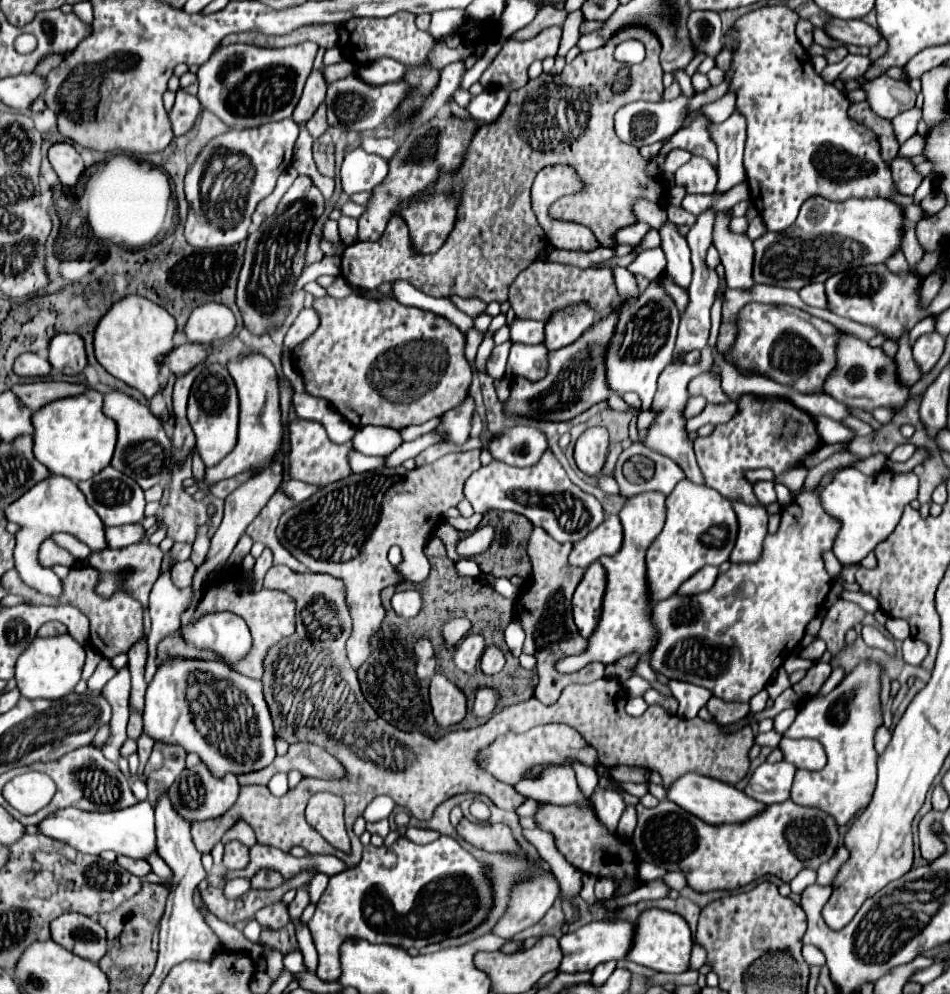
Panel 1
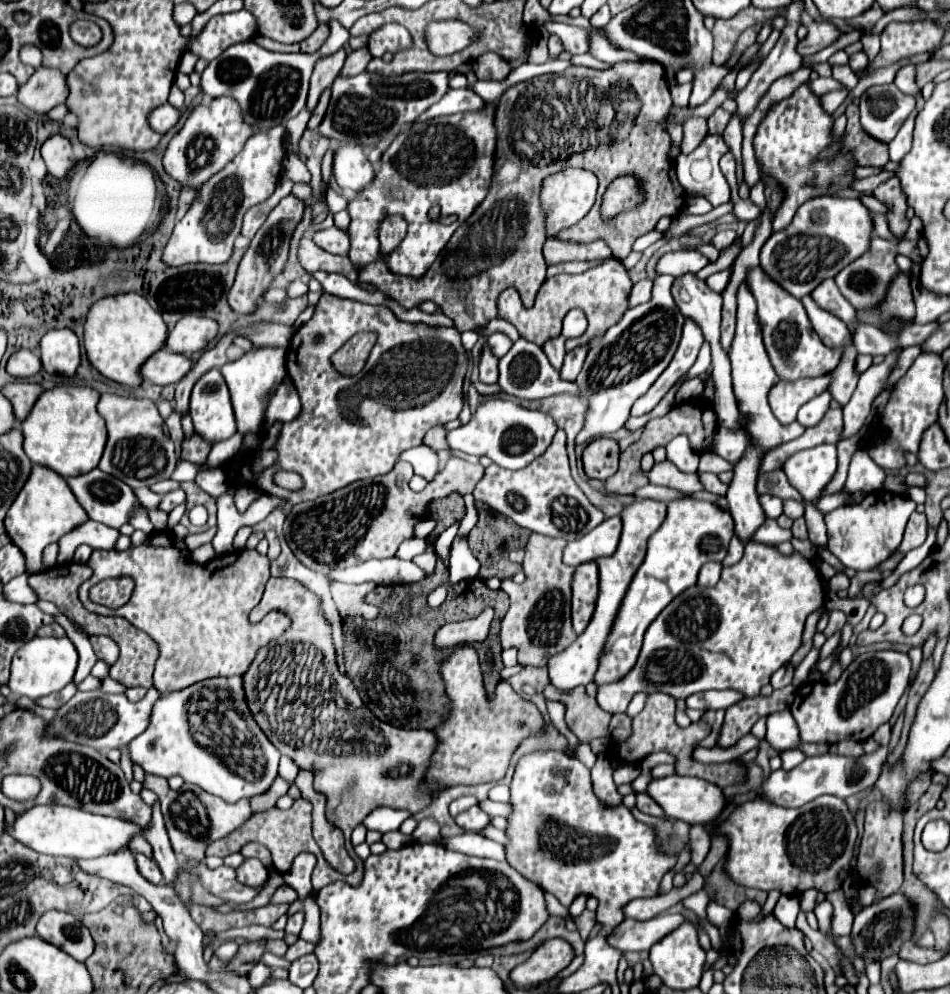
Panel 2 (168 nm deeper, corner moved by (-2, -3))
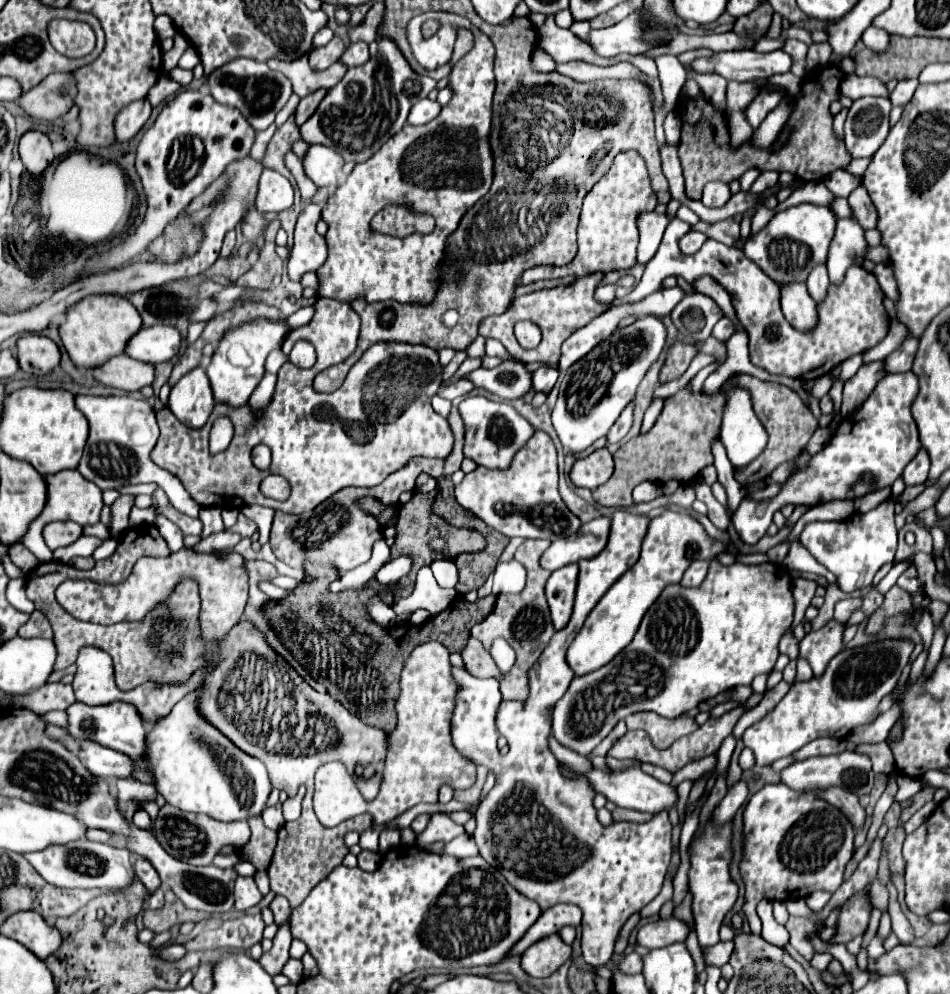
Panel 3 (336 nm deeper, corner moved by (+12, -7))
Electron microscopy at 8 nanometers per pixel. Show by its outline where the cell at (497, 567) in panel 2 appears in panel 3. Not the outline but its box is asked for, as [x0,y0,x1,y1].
[456,526,510,592]

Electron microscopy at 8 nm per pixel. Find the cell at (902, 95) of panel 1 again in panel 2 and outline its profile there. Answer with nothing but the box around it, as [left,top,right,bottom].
[860,84,916,144]

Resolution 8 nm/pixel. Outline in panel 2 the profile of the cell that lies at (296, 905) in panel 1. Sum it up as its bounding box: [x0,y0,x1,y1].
[286,912,304,936]

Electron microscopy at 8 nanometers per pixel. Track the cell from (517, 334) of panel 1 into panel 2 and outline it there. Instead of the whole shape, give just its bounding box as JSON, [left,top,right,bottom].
[544,336,566,370]

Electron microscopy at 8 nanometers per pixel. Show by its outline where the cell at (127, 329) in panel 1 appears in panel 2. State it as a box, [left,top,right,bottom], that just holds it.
[84,292,168,386]

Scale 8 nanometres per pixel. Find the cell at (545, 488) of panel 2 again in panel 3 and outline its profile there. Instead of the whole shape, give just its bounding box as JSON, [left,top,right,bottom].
[456,430,582,540]

